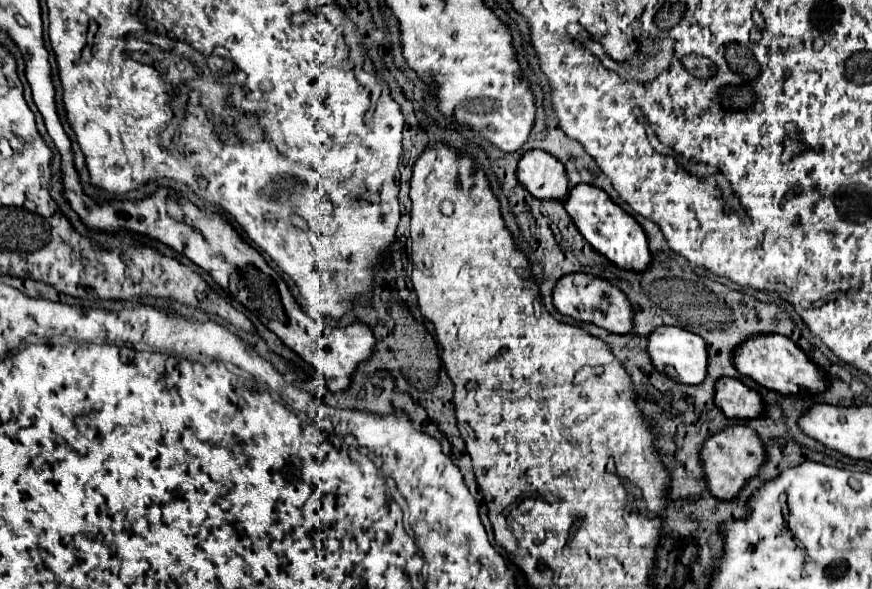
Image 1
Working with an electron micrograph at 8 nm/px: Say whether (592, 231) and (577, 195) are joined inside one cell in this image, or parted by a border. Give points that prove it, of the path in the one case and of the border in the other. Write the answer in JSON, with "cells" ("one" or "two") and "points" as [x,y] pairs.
{"cells":"one","points":[[579,207]]}

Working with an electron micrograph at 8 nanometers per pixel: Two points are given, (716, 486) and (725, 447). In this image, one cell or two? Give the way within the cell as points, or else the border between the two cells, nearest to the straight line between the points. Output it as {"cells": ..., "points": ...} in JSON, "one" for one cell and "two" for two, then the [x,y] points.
{"cells":"one","points":[[719,467]]}

